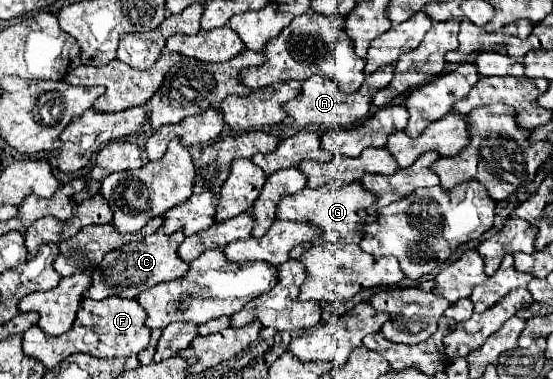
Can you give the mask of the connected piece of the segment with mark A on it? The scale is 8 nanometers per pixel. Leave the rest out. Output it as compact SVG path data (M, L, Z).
M310 77L302 83L302 93L300 97L292 99L286 103L288 117L294 121L296 129L304 129L306 125L330 125L330 127L350 127L360 123L364 117L370 113L374 89L372 87L362 87L356 93L344 93L334 81L328 81L328 77Z

